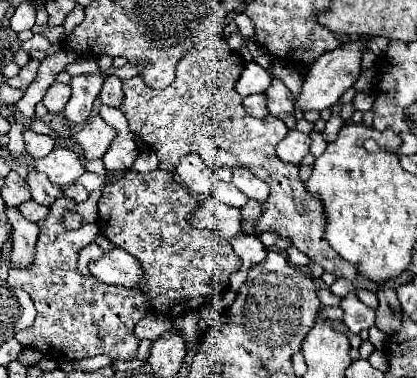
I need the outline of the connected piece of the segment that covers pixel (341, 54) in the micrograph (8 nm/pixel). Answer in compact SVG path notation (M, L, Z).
M351 41L345 43L343 47L323 53L319 59L315 59L311 63L311 69L307 71L303 85L301 85L301 93L293 99L295 103L295 111L323 111L333 107L339 97L357 81L359 71L361 71L361 53L365 51L365 43L363 41Z

